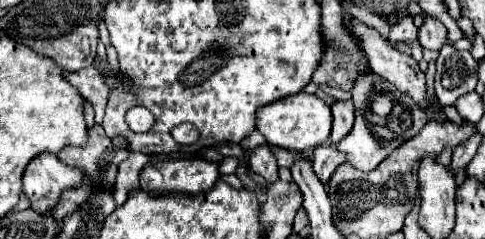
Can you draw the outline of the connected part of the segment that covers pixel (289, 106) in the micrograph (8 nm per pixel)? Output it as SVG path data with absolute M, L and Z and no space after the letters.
M299 92L283 100L265 104L257 112L257 130L267 138L269 144L281 146L287 150L307 152L315 146L321 146L329 140L331 134L331 108L315 94Z

